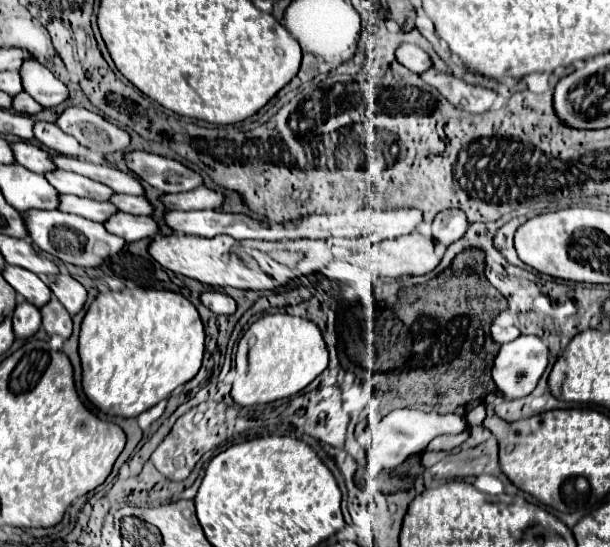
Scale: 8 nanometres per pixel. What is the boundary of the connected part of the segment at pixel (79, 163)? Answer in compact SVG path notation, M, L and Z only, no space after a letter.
M52 155L52 161L58 169L64 171L74 171L80 173L88 179L100 181L104 185L108 185L110 189L114 189L116 193L128 193L128 195L144 195L144 187L140 183L140 179L134 173L124 173L116 167L104 167L104 165L94 165L90 161L84 159L76 159L76 157L66 157L66 155Z

